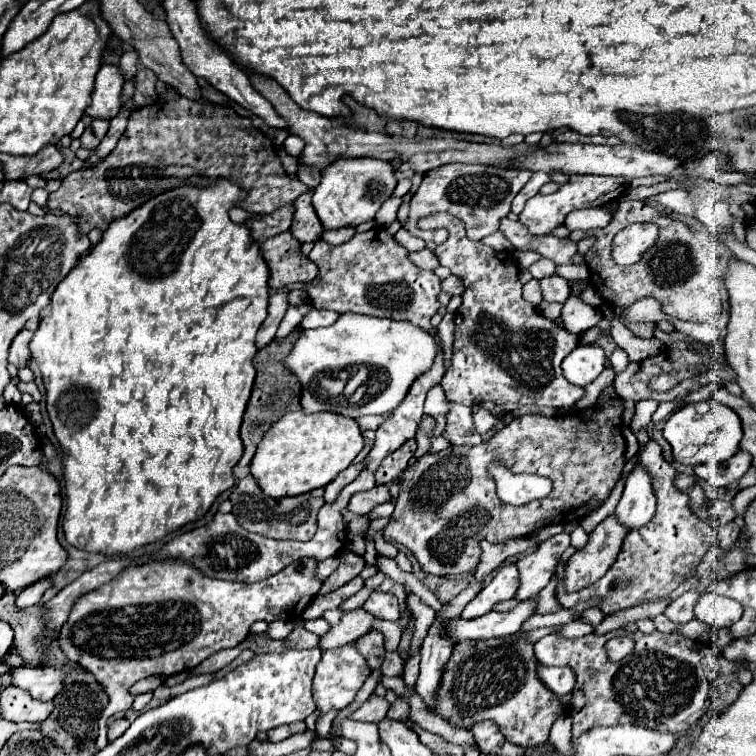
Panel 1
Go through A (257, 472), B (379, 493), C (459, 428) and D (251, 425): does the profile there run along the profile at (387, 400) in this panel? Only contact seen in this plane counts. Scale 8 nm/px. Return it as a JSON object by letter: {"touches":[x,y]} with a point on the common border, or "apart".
{"A":{"touches":[327,411]},"B":"apart","C":"apart","D":{"touches":[293,373]}}

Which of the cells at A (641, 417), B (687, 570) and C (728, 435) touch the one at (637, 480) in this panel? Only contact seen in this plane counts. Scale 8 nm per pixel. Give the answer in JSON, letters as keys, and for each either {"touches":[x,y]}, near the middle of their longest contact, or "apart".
{"A":"apart","B":{"touches":[653,494]},"C":"apart"}

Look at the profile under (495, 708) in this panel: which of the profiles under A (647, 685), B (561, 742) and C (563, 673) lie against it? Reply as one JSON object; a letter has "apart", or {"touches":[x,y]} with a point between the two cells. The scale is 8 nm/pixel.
{"A":{"touches":[535,654]},"B":{"touches":[552,725]},"C":{"touches":[545,685]}}

